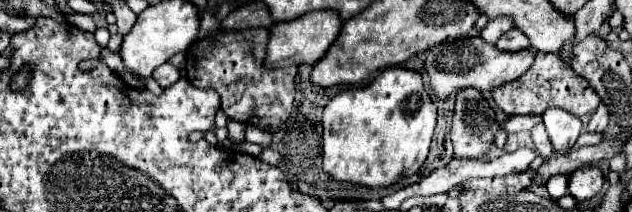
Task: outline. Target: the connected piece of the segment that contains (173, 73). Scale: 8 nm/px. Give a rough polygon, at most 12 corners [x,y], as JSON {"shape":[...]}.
{"shape":[[166,63],[152,77],[160,87],[170,87],[180,79],[174,65]]}

